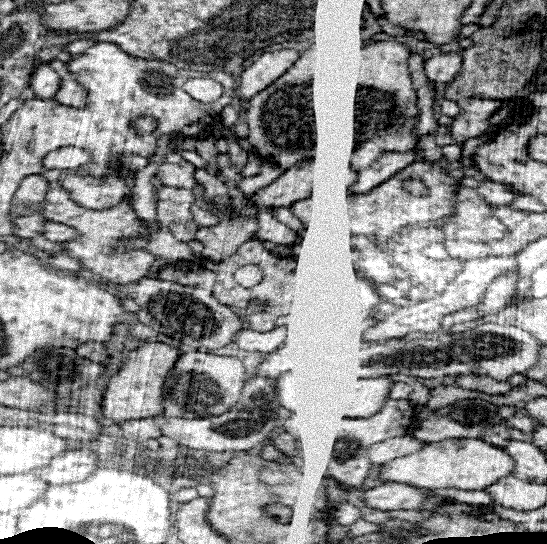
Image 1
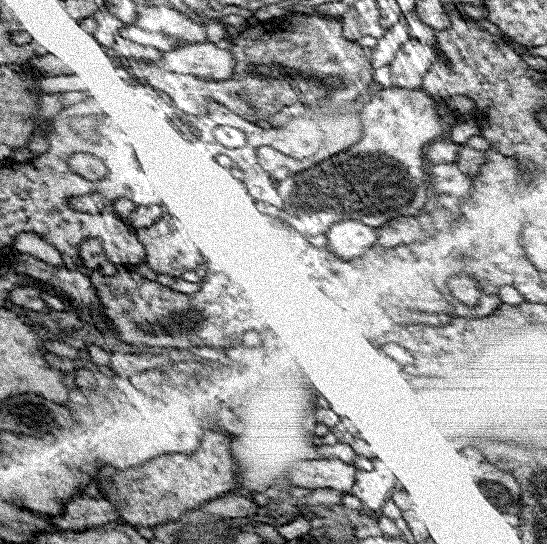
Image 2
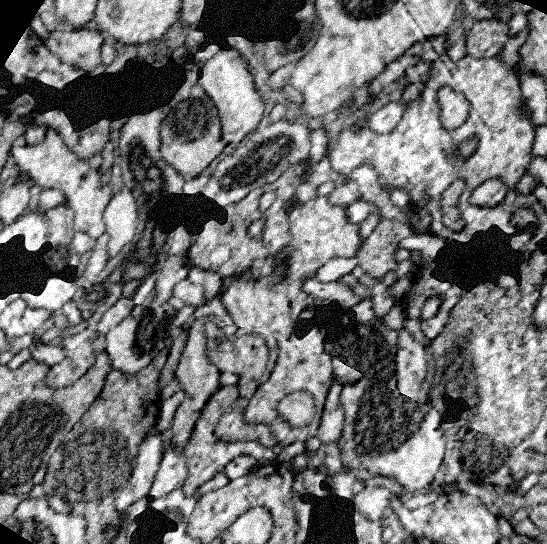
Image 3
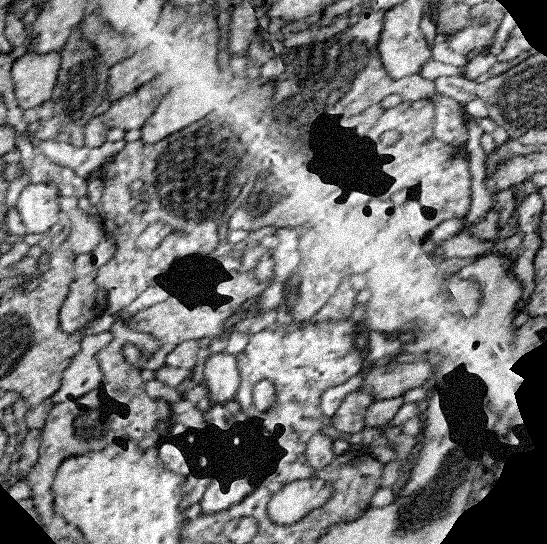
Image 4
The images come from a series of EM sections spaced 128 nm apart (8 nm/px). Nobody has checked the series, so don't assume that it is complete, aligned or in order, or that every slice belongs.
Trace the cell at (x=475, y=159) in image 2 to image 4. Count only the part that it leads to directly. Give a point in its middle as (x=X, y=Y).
(x=194, y=485)

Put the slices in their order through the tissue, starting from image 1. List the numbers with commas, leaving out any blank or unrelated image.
1, 3, 2, 4

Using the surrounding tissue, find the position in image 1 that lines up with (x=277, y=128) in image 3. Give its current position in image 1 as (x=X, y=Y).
(x=153, y=321)

